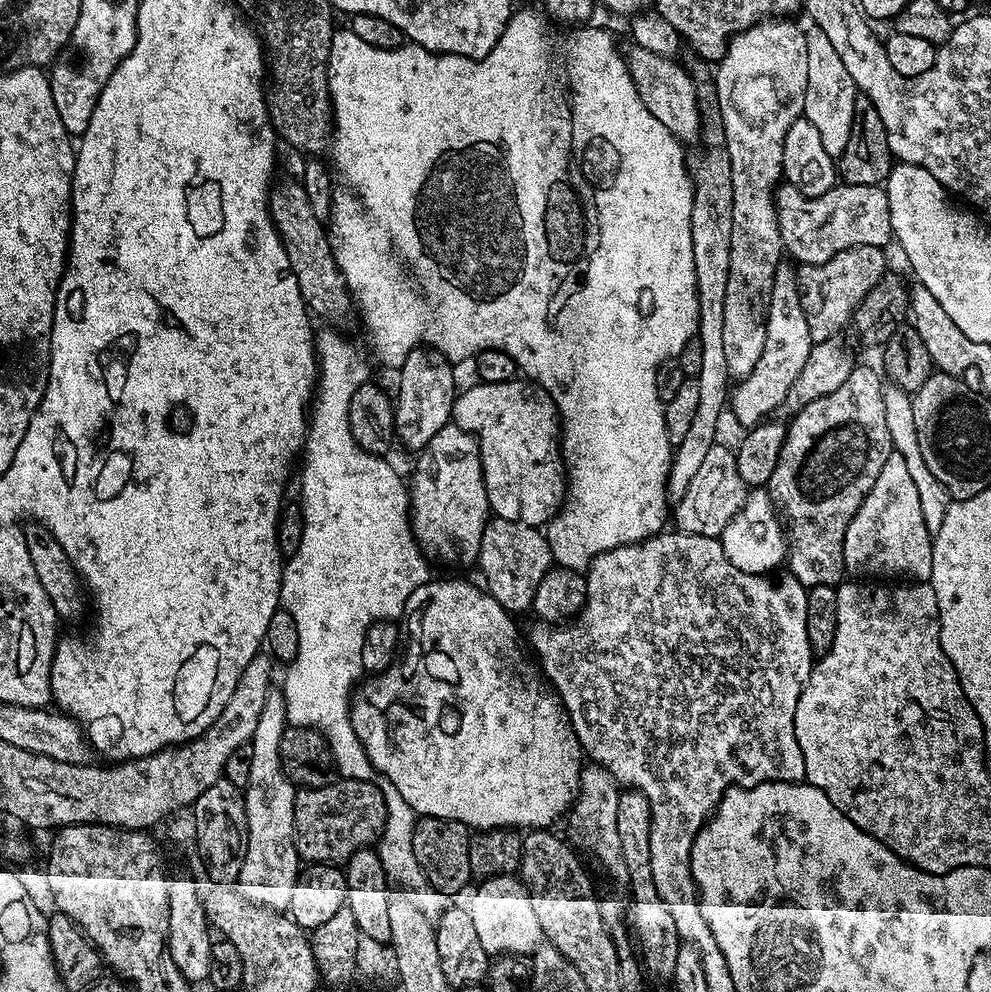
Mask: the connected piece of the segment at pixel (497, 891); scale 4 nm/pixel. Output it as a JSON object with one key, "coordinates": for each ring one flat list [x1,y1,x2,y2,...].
{"coordinates":[[515,875,493,876,479,885,480,889,472,896,470,911,474,918,474,926,478,930,478,938,489,954,503,954,505,956,531,957,536,949,541,947,544,940,544,930,538,918,534,915,534,906,528,897,528,889]]}

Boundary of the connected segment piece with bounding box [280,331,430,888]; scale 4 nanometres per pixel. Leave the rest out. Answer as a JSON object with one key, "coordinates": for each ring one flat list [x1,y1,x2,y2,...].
{"coordinates":[[317,331,314,339,318,379,310,405,308,435,302,449,304,469,300,472,298,497,304,515,302,542,296,553,287,557,280,577,280,603,283,611,294,618,294,626,298,626,298,654,287,665,285,672,288,673,282,685,287,723,294,728,313,728,320,732,332,754,335,771,345,780,372,782,382,794,388,817,378,841,380,861,389,881,396,883,397,880,400,884,416,888,425,883,412,845,417,813,413,812,406,798,398,794,394,782,377,773,362,742,358,742,358,734,354,734,352,725,351,699,362,676,362,646,368,627,378,620,392,622,403,617,410,594,414,594,418,586,428,583,430,564,412,533,410,492,405,477,403,480,384,461,383,455,362,450,350,430,350,398,354,398,354,390,369,379,367,366,338,333]]}

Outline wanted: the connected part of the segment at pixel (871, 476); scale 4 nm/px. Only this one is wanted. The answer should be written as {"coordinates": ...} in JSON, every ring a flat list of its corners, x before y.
{"coordinates":[[853,367,850,378,846,378,838,390,830,390,830,394,822,398,814,398,814,402,791,417,792,424,787,425,782,454,778,454,778,466,774,466,774,474,770,474,770,482,766,485,786,533,787,571,807,589,823,584,836,586,845,579,846,530,854,514,858,514,866,494,870,494,874,482,878,482,878,474,894,450,890,430,886,430,886,384,881,373,877,369,876,372,872,368]]}

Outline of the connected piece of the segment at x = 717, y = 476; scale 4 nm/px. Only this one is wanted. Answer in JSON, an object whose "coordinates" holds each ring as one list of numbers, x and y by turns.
{"coordinates":[[717,442,702,461,702,470,690,478,690,486,686,486,686,494,674,504,675,527,681,532,689,532,695,536,719,536,724,533,730,518,738,514,744,505,746,485,742,482,742,474,738,474,736,453,724,442]]}

